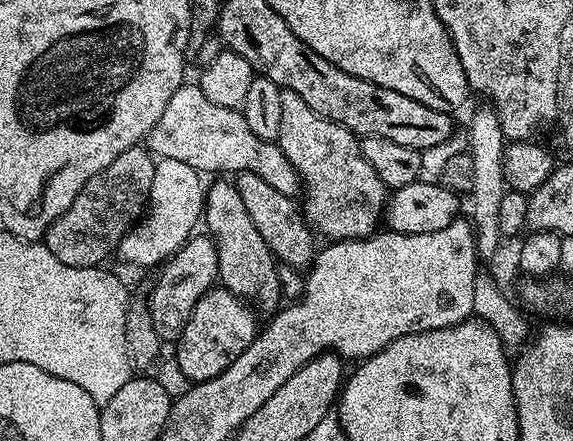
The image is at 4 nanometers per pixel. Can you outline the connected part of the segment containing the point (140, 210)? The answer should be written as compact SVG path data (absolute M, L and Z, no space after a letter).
M143 145L126 148L126 152L122 152L122 156L114 160L114 164L102 168L98 176L91 178L82 188L82 192L74 196L74 204L70 204L70 208L66 208L66 212L62 212L62 216L58 216L58 220L48 226L42 239L44 245L50 252L54 252L54 256L58 256L58 260L62 260L62 264L70 264L70 268L90 268L107 263L104 261L111 254L113 257L120 241L146 213L156 163L157 159Z

